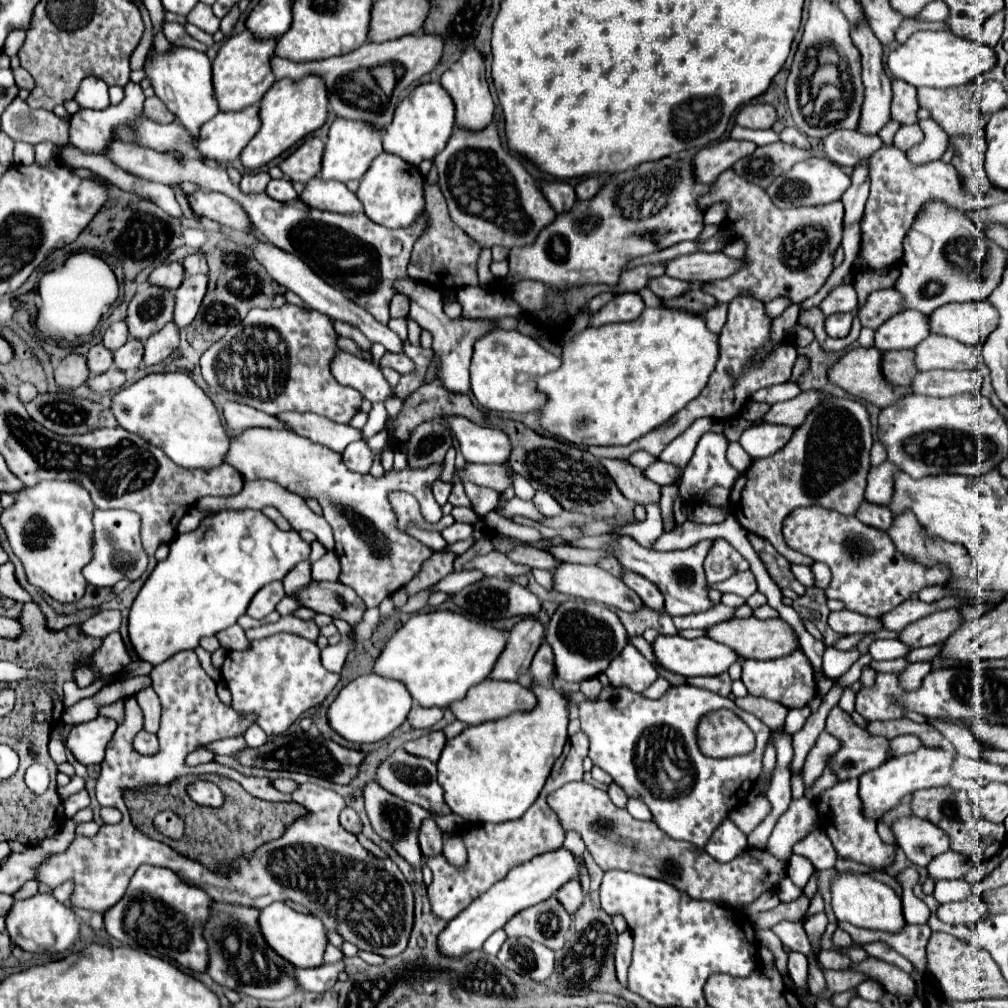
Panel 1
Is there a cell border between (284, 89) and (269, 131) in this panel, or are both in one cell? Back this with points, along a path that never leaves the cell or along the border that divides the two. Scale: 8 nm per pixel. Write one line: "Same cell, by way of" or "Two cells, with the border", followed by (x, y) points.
Same cell, by way of (277, 111)

